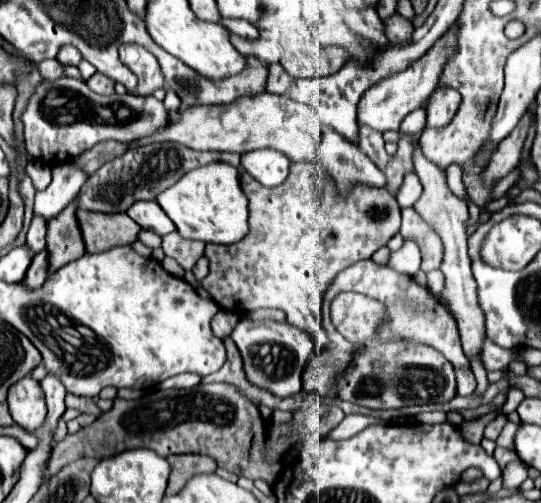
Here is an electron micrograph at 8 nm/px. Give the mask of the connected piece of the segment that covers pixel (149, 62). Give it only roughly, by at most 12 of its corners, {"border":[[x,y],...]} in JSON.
{"border":[[140,44],[120,46],[120,60],[138,76],[140,96],[164,86],[154,54]]}

